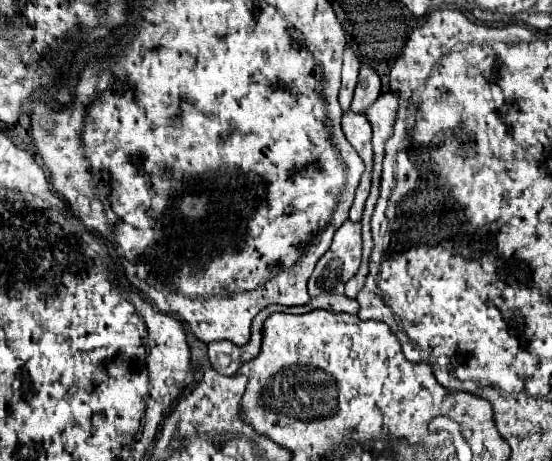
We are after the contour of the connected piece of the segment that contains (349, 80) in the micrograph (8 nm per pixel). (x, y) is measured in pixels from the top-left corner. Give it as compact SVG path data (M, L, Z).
M346 45L344 47L344 65L342 65L342 87L340 87L340 105L342 105L342 111L350 109L352 93L354 93L356 79L358 79L358 69L360 69L360 59L354 53L352 45Z

